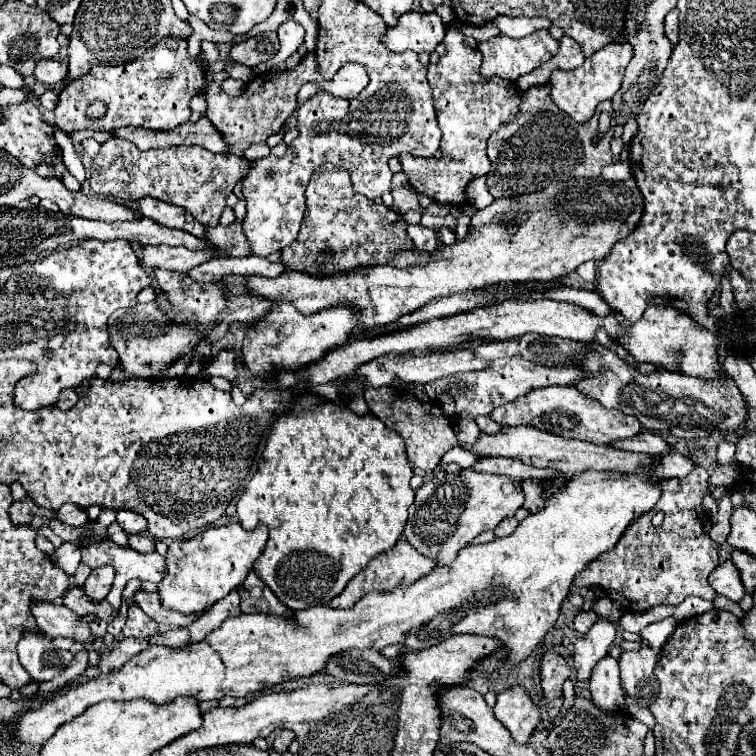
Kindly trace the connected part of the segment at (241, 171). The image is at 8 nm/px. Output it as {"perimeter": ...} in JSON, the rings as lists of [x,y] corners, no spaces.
{"perimeter":[[[110,137],[100,145],[100,151],[90,167],[90,187],[98,195],[116,197],[122,201],[136,201],[140,197],[154,197],[190,211],[202,225],[216,227],[226,197],[234,185],[242,181],[250,161],[232,153],[212,153],[204,147],[168,147],[140,151],[134,143]]]}

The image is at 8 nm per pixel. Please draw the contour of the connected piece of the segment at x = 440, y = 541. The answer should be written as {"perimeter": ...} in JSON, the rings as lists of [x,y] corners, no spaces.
{"perimeter":[[[462,469],[460,473],[448,475],[444,481],[428,481],[416,491],[404,537],[420,555],[432,557],[438,567],[448,565],[476,535],[492,531],[504,517],[512,517],[522,503],[524,493],[520,485],[516,485],[516,479]]]}

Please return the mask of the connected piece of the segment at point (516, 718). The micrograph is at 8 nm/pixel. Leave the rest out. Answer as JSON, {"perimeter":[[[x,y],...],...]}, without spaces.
{"perimeter":[[[520,685],[510,687],[498,695],[494,715],[520,745],[528,741],[534,727],[540,723],[540,711],[532,705],[528,693]]]}

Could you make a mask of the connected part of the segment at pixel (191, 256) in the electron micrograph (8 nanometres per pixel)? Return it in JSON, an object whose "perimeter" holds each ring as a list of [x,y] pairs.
{"perimeter":[[[146,245],[140,253],[140,263],[146,269],[168,269],[186,273],[192,267],[210,261],[218,255],[218,251],[190,251],[186,247],[170,247],[170,245]]]}

